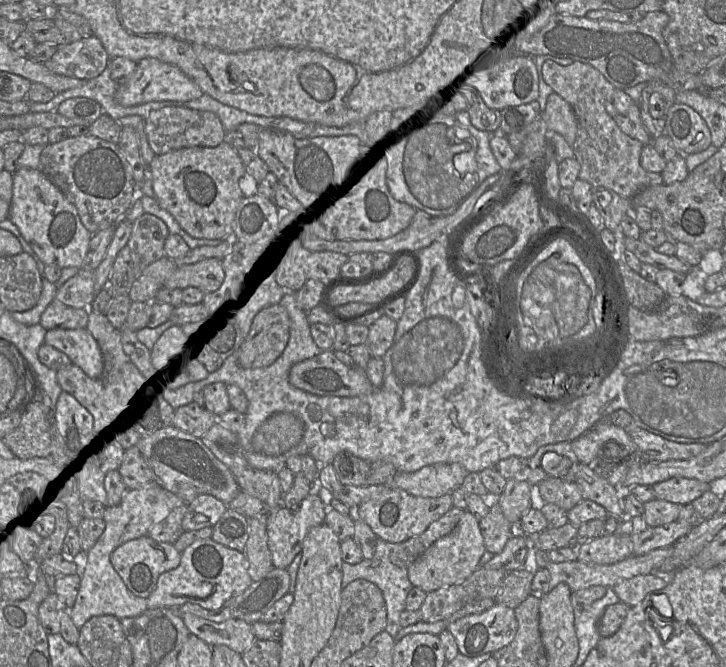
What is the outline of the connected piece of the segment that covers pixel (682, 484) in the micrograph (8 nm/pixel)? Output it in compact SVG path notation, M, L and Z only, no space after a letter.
M673 477L651 486L657 499L679 505L691 504L706 491L710 491L710 484L684 477Z

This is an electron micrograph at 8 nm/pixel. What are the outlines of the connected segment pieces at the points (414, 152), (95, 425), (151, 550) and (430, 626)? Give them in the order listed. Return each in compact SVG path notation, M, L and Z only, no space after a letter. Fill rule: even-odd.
M440 118L433 121L429 121L422 125L419 125L404 135L395 144L375 143L374 145L366 145L367 147L373 147L381 156L381 165L386 168L387 171L387 188L394 199L399 202L403 202L413 206L416 209L425 211L428 214L434 216L446 216L453 214L478 188L479 186L490 176L505 172L502 171L501 166L495 159L490 147L491 134L485 131L476 129L472 124L466 125L459 119L455 118Z
M90 311L87 330L98 343L104 361L102 375L93 379L73 363L57 371L62 391L75 397L90 413L93 435L111 435L120 423L133 424L141 406L154 396L154 381L144 375L131 362L122 347L121 331L116 329L106 315Z
M149 535L127 541L111 554L111 563L128 590L142 598L148 598L152 594L161 574L177 568L180 562L181 553L174 544L157 542Z
M378 539L377 547L374 554L374 557L370 560L364 559L358 564L349 564L346 562L342 563L342 590L349 585L351 582L357 579L365 579L376 586L382 591L383 597L387 605L387 625L386 631L394 638L395 642L400 641L403 637L408 634L413 633L428 633L439 635L443 630L447 629L446 621L438 621L435 623L425 623L419 621L413 625L402 628L400 625L400 614L406 610L406 599L413 588L412 583L409 580L408 568L400 567L393 564L388 555L388 542Z

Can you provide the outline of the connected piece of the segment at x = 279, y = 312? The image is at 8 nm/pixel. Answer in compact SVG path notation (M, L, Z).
M280 303L272 304L256 319L251 333L245 336L239 356L239 365L245 369L271 365L283 353L290 337L290 317Z

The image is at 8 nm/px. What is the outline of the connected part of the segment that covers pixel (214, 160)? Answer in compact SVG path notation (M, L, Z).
M225 140L216 147L191 147L183 148L168 152L163 155L156 155L153 161L147 168L147 175L152 180L152 186L159 205L169 212L175 220L178 222L180 227L194 238L202 239L232 239L234 235L233 231L233 220L236 215L237 208L244 197L244 193L240 187L239 180L246 173L245 166L242 162L241 157L236 150Z

